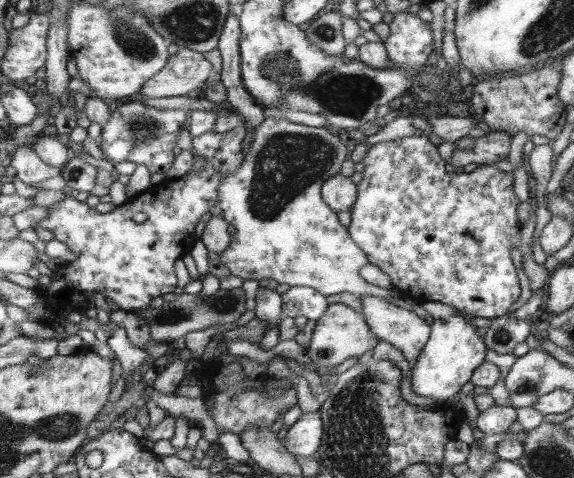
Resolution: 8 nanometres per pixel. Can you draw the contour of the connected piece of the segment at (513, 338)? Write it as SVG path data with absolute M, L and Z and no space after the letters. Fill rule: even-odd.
M513 313L491 318L491 325L484 336L487 339L487 348L498 354L513 354L519 343L525 343L531 335L531 326L527 320L511 318Z

